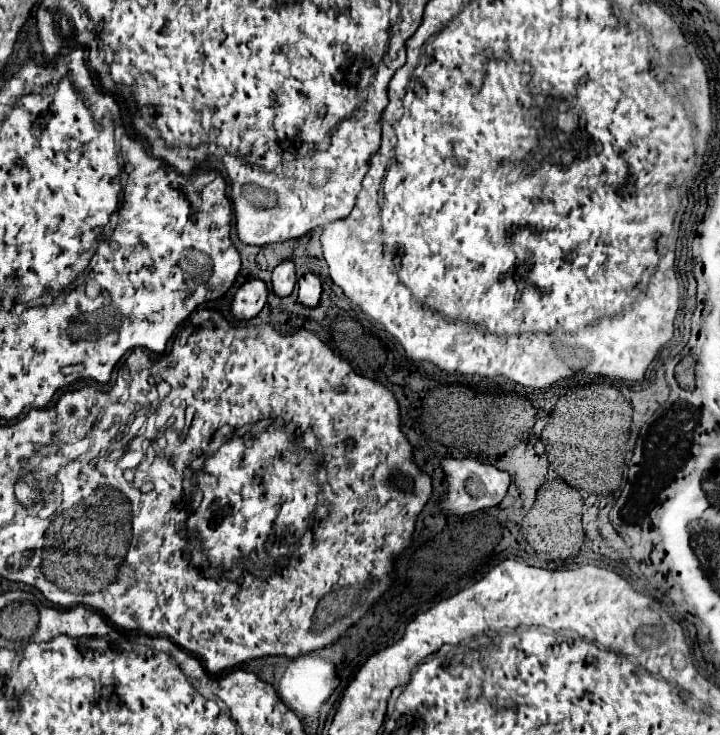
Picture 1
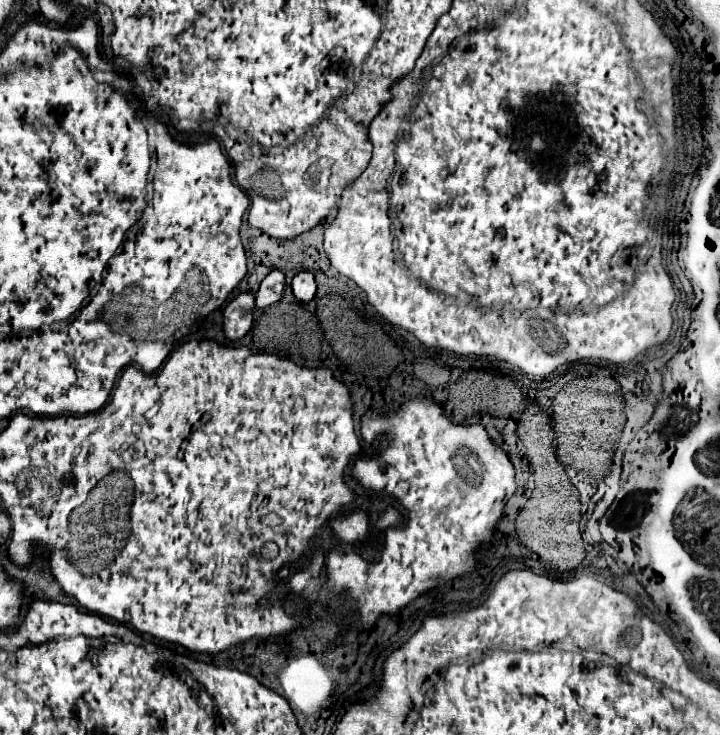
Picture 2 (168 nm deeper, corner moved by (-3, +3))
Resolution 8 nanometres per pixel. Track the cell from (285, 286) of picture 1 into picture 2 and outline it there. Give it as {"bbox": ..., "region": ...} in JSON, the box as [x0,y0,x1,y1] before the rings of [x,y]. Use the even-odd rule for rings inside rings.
{"bbox":[254,269,286,309],"region":[[[276,269],[270,271],[268,277],[260,283],[260,287],[258,287],[258,291],[256,291],[256,301],[254,301],[254,305],[256,305],[258,309],[270,307],[272,303],[280,301],[282,293],[284,293],[284,287],[286,287],[284,275],[282,275],[280,271],[276,271]]]}

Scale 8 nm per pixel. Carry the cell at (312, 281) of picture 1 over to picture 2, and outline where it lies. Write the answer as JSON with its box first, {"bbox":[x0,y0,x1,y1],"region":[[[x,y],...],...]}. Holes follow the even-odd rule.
{"bbox":[292,273,316,301],"region":[[[298,273],[292,279],[292,291],[300,301],[312,301],[316,295],[316,281],[310,273]]]}

